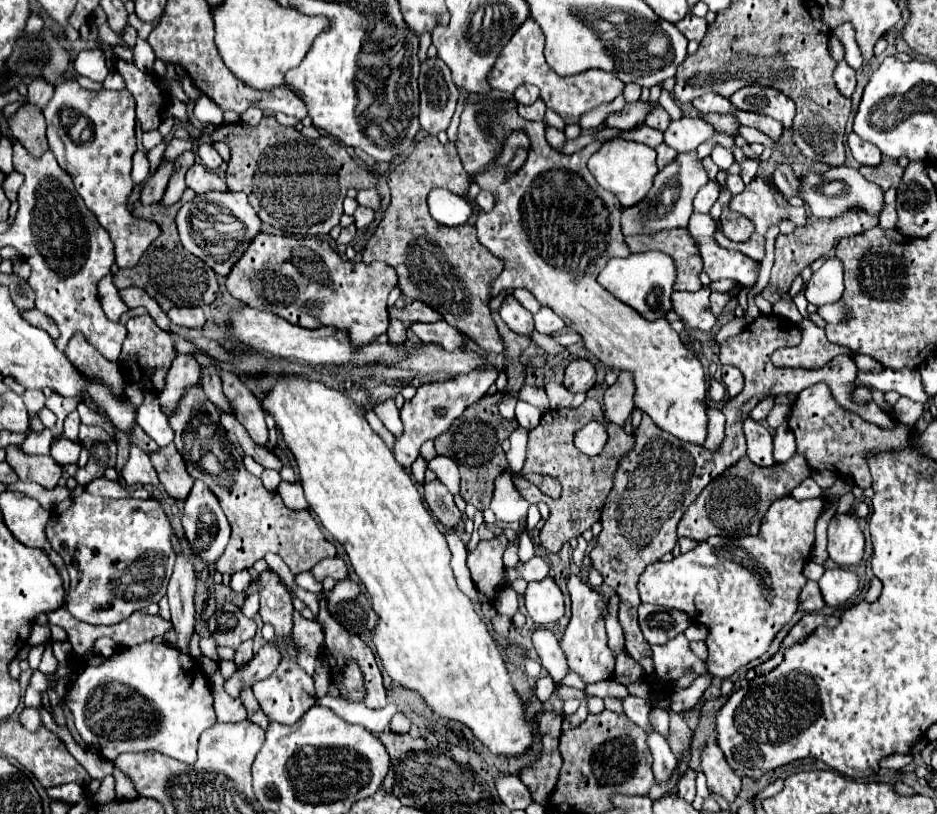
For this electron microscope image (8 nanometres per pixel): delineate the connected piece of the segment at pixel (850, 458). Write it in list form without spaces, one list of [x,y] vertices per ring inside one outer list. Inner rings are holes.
[[[815,384],[799,392],[797,400],[791,406],[789,426],[797,438],[797,452],[807,456],[807,462],[815,470],[835,470],[839,476],[849,478],[859,488],[871,486],[871,474],[867,458],[881,452],[891,452],[907,446],[909,428],[895,420],[893,430],[883,430],[877,424],[863,420],[859,414],[839,408],[827,384]]]

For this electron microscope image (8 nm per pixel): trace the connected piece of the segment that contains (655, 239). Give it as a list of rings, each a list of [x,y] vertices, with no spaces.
[[[671,228],[667,232],[655,232],[655,236],[625,236],[631,252],[661,250],[673,256],[677,264],[677,282],[673,290],[699,290],[703,288],[699,274],[703,272],[703,260],[699,248],[687,228]]]

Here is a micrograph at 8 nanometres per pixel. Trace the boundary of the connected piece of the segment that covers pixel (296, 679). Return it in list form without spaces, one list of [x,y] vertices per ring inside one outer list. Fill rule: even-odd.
[[[283,658],[279,668],[265,680],[259,680],[253,684],[253,694],[261,706],[261,710],[265,712],[265,716],[271,722],[279,722],[285,726],[293,726],[295,722],[301,720],[301,716],[315,706],[317,698],[315,698],[315,688],[313,688],[313,678],[307,676],[307,672],[303,672],[303,668],[299,668],[299,664],[291,658]]]

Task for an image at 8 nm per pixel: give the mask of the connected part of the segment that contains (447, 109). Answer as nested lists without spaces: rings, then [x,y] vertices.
[[[439,56],[427,58],[421,64],[419,92],[421,92],[421,114],[419,114],[421,128],[429,134],[447,130],[457,106],[459,90],[451,80],[451,70]]]

